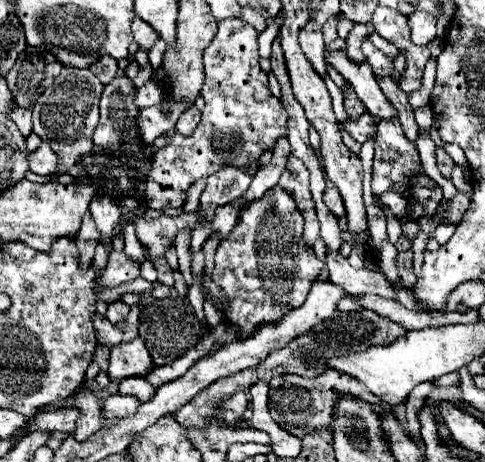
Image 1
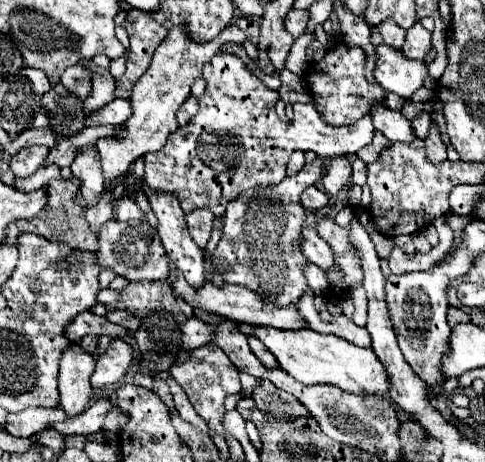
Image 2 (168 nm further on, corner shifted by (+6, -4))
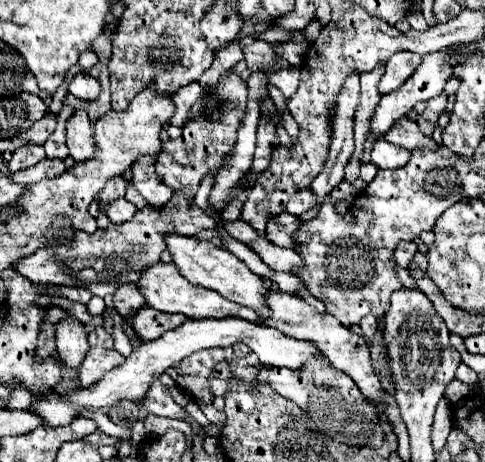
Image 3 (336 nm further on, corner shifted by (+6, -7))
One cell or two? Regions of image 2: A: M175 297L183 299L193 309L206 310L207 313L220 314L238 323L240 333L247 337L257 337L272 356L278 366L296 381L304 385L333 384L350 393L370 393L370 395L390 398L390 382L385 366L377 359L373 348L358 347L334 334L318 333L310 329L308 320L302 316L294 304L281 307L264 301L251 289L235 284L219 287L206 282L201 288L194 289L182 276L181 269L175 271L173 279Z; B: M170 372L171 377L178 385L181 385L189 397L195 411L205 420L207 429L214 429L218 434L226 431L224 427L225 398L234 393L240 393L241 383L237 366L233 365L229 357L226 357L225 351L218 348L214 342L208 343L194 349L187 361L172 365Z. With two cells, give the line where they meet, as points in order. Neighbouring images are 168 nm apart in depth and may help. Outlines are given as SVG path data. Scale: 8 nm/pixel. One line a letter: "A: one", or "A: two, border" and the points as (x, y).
A: two, border (238, 323), (264, 324), (286, 329), (309, 328)
B: one

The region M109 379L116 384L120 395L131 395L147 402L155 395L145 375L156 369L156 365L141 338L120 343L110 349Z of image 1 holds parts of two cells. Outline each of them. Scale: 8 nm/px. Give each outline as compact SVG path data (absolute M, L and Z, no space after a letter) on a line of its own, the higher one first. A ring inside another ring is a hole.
M141 338L120 343L110 349L109 379L117 384L128 377L141 377L156 369L156 365Z
M145 376L141 377L128 377L116 384L116 391L120 395L131 395L137 397L142 402L147 402L155 395L156 389L153 388Z

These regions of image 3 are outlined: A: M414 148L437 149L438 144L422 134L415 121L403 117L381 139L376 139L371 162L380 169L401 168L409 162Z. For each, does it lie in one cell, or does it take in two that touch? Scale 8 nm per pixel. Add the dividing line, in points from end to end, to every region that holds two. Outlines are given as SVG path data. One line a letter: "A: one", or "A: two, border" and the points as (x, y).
A: two, border (382, 138), (396, 145), (409, 151)

